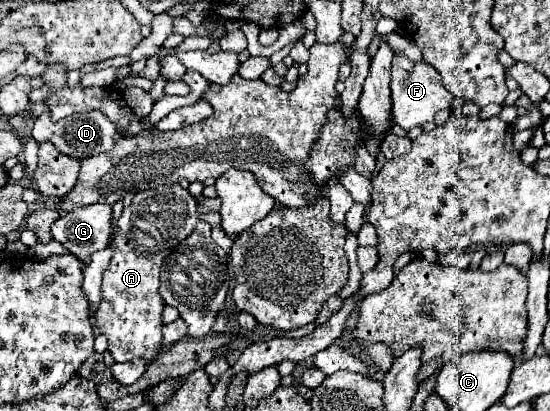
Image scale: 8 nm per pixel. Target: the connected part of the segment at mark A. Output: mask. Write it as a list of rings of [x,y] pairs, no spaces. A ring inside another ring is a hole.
[[[161,185],[139,191],[131,205],[123,209],[117,221],[115,251],[107,271],[103,273],[101,305],[97,309],[97,327],[107,337],[109,351],[115,361],[131,361],[143,357],[151,361],[159,353],[161,343],[161,311],[159,271],[163,259],[177,247],[197,223],[197,203],[181,185]]]

